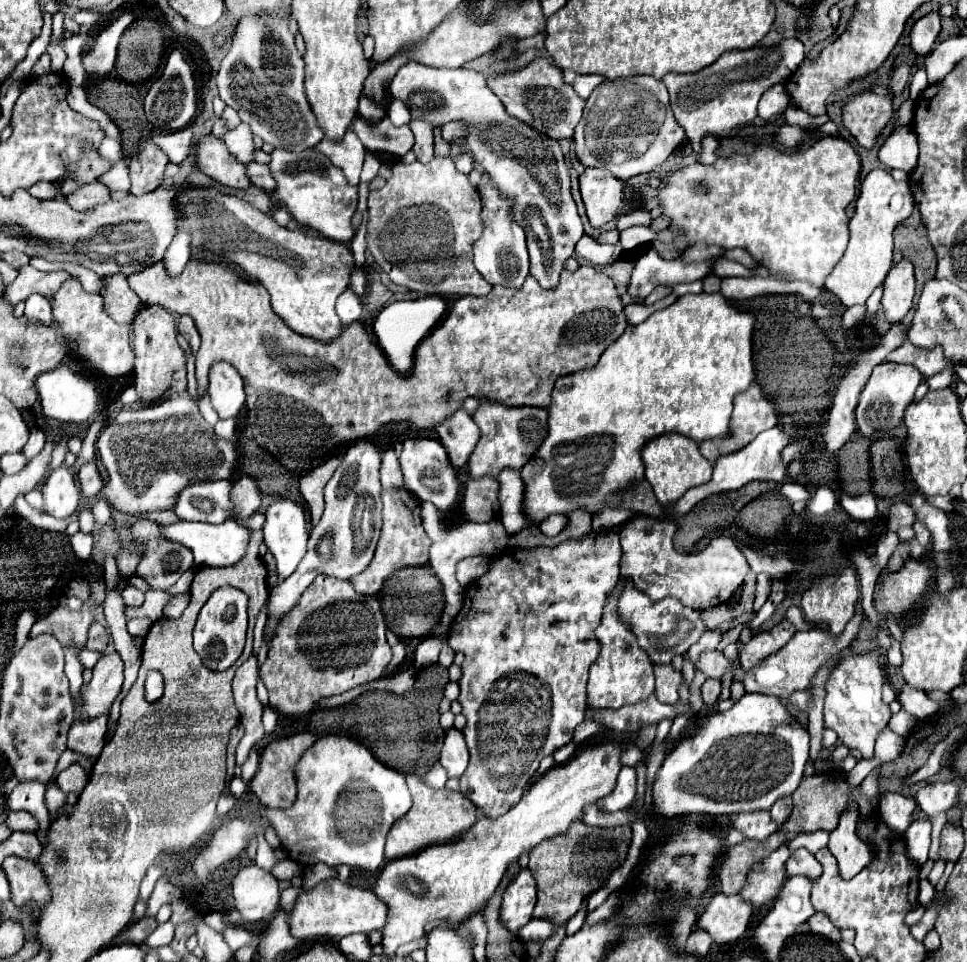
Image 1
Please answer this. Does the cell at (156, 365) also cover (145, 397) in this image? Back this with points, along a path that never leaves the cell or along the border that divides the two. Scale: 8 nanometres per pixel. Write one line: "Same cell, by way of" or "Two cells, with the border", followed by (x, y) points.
Same cell, by way of (158, 384)

